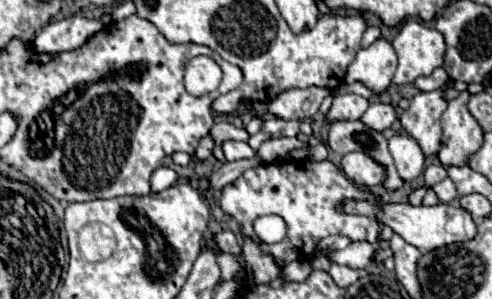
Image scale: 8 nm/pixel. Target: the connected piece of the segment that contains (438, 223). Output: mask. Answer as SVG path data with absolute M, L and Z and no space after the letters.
M346 201L342 211L346 213L358 213L358 215L370 215L388 225L394 233L398 233L402 239L406 239L410 245L418 247L422 253L430 253L432 249L440 249L450 243L460 243L460 241L470 241L476 237L476 223L472 221L470 213L466 209L460 209L460 205L446 205L438 203L434 207L424 207L424 205L384 205L380 207L378 203L368 203L368 201Z

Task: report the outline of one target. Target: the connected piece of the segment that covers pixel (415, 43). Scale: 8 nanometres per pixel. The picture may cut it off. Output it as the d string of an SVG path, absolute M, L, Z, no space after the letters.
M406 21L402 29L398 31L398 35L392 39L392 47L398 55L398 69L392 77L392 85L406 85L406 83L412 83L416 77L428 75L436 67L442 65L446 43L444 43L444 37L436 29L424 27L418 21Z

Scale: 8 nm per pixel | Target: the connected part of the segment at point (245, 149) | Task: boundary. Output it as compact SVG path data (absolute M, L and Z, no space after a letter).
M224 141L222 151L228 161L240 161L240 159L252 159L256 153L254 149L244 141Z

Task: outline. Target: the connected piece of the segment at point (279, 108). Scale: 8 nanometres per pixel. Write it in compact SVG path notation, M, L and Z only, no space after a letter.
M292 87L276 95L268 103L268 111L274 113L278 119L302 121L306 117L312 117L318 111L326 95L330 95L330 91L324 87L306 87L306 89Z

